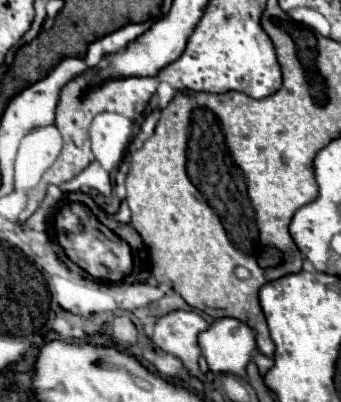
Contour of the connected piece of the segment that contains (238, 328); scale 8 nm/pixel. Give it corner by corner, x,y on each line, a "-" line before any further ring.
219,318
215,320
207,330
199,334
199,346
203,356
207,358
209,370
215,374
235,374
235,376
245,376
245,368
251,360
251,352
255,350
255,332
241,320
237,318

